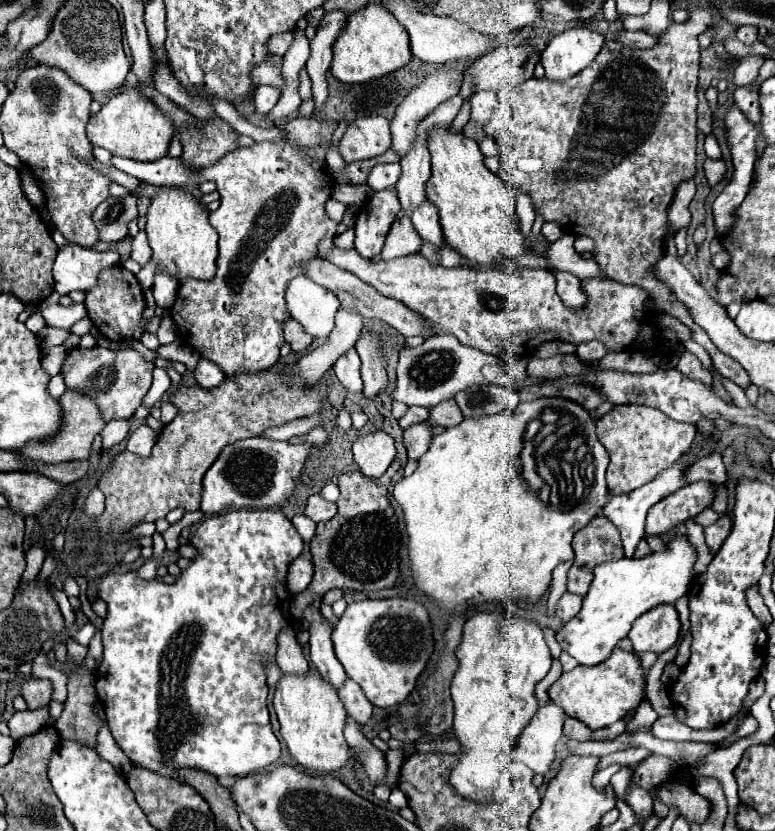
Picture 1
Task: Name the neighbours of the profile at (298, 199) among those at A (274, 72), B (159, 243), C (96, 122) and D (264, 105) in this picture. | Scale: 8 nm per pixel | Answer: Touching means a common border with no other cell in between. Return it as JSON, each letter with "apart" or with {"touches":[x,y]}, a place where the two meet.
{"A":"apart","B":{"touches":[216,257]},"C":{"touches":[139,160]},"D":"apart"}

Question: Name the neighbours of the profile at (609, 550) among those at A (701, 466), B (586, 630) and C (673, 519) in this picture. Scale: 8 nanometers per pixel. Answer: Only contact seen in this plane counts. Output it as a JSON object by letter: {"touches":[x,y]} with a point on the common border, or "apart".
{"A":"apart","B":{"touches":[595,566]},"C":"apart"}

